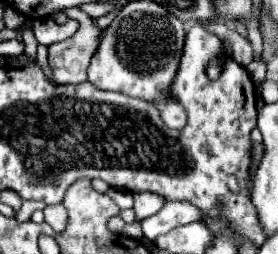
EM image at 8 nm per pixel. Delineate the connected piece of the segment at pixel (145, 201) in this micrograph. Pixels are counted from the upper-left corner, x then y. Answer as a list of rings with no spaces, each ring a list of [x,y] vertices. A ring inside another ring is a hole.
[[[140,192],[134,194],[134,212],[138,220],[144,220],[146,216],[156,214],[162,208],[164,200],[160,200],[160,196],[152,196],[152,192]]]

